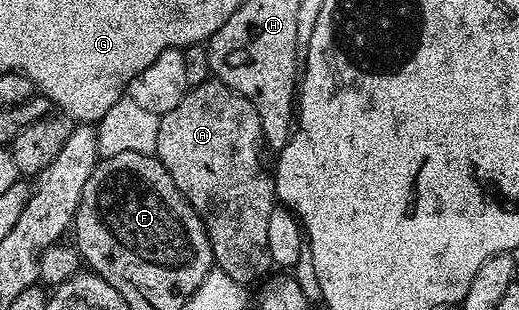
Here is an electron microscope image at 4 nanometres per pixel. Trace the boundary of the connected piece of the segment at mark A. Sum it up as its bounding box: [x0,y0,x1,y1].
[158,78,276,286]

